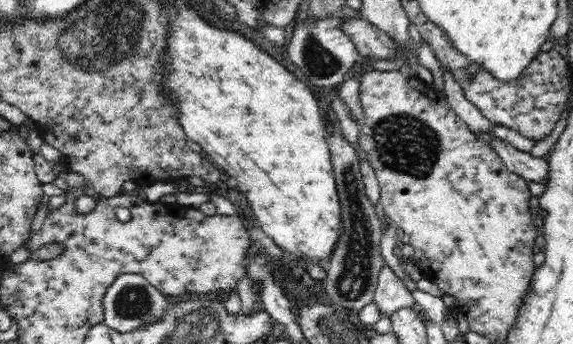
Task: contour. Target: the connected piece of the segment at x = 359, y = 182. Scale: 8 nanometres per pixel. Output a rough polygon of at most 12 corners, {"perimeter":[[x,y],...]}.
{"perimeter":[[335,128],[327,142],[340,237],[323,288],[348,311],[373,302],[386,265],[383,221],[359,154]]}

